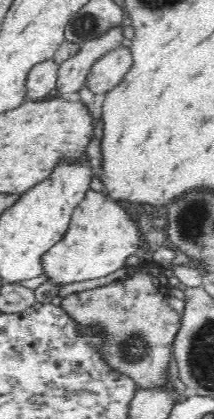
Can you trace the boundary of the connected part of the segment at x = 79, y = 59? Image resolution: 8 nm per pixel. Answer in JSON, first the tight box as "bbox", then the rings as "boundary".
{"bbox":[55,23,129,93],"boundary":[[[126,23],[108,29],[101,37],[80,45],[80,50],[59,64],[55,93],[73,93],[85,85],[92,63],[110,49],[121,46],[123,38],[129,34]]]}

